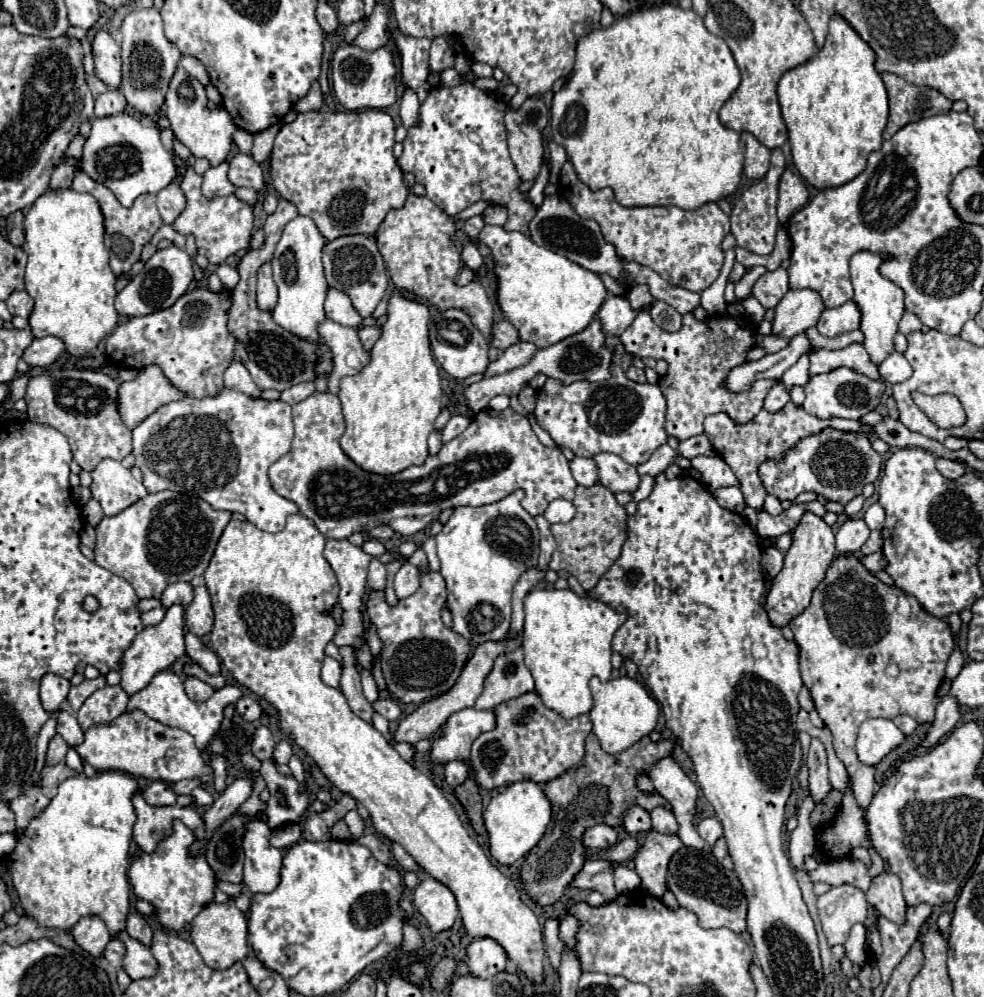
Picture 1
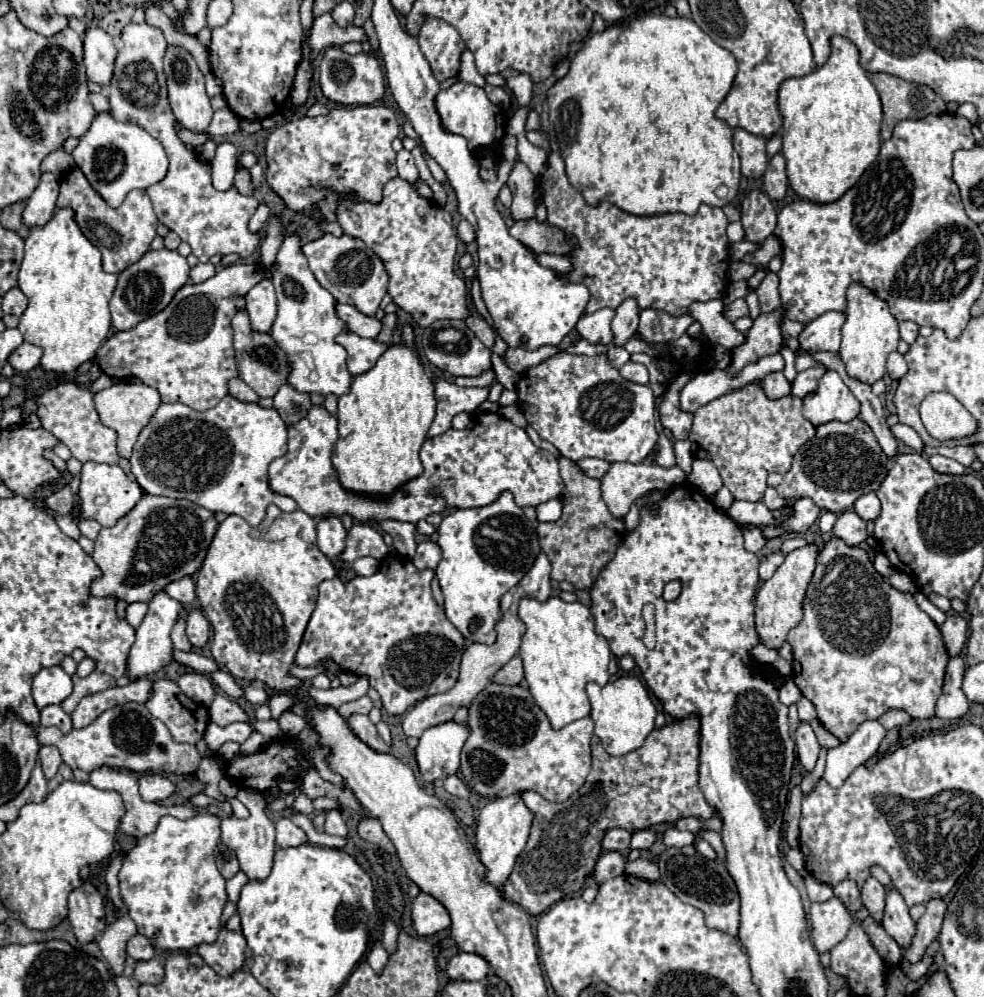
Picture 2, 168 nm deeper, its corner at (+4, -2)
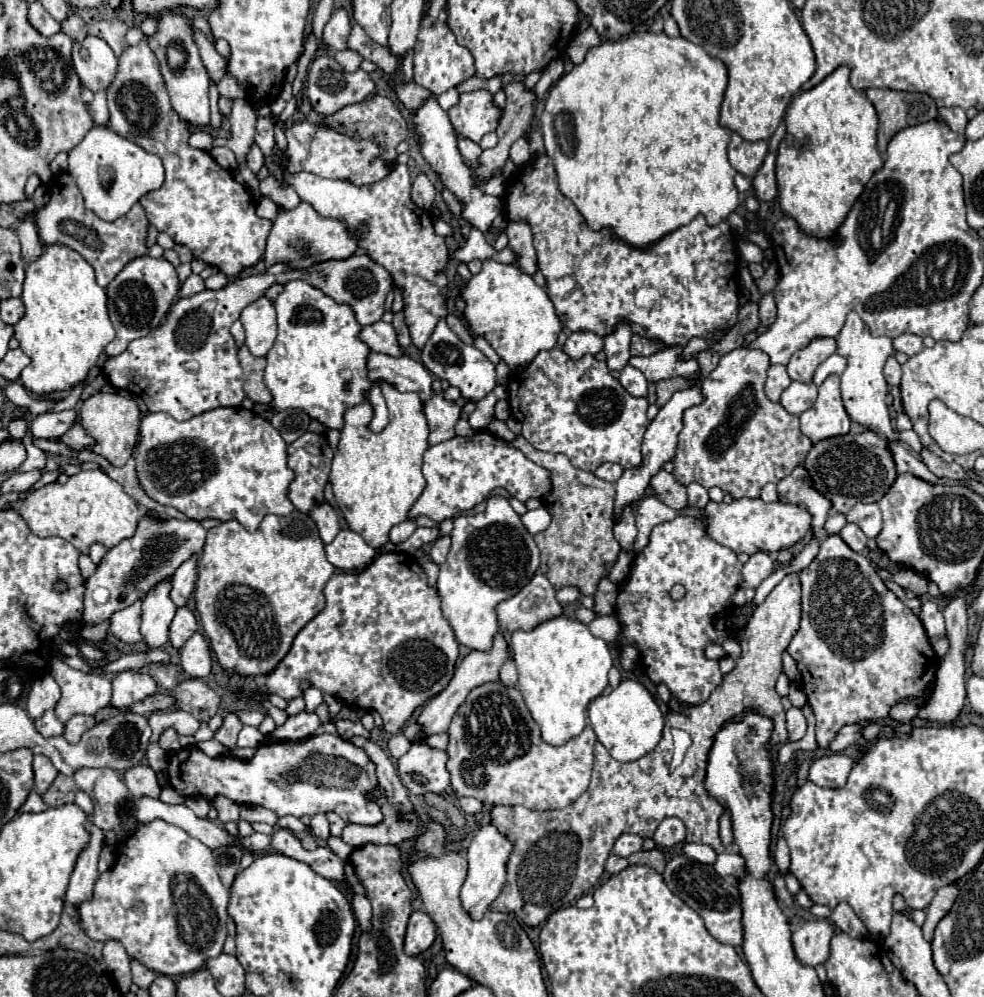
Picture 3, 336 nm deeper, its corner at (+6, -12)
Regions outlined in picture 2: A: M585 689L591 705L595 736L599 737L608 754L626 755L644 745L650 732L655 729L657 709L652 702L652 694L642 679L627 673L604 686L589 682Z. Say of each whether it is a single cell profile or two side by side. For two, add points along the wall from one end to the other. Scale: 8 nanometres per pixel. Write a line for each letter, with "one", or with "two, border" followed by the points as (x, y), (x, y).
A: one

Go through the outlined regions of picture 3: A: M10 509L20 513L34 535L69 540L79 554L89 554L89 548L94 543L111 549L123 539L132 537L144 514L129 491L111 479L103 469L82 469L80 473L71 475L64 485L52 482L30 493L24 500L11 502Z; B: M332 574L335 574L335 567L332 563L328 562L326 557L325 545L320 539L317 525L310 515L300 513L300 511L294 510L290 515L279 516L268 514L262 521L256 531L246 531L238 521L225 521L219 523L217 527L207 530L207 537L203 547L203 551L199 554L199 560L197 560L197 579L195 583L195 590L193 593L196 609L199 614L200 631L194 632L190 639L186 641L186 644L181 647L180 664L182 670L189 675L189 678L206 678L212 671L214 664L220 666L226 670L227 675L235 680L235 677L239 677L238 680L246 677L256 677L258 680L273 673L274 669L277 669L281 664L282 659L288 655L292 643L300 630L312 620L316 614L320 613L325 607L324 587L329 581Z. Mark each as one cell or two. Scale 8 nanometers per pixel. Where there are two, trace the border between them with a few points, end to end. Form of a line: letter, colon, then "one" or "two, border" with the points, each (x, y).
A: one
B: two, border (201, 629), (208, 640), (215, 662)

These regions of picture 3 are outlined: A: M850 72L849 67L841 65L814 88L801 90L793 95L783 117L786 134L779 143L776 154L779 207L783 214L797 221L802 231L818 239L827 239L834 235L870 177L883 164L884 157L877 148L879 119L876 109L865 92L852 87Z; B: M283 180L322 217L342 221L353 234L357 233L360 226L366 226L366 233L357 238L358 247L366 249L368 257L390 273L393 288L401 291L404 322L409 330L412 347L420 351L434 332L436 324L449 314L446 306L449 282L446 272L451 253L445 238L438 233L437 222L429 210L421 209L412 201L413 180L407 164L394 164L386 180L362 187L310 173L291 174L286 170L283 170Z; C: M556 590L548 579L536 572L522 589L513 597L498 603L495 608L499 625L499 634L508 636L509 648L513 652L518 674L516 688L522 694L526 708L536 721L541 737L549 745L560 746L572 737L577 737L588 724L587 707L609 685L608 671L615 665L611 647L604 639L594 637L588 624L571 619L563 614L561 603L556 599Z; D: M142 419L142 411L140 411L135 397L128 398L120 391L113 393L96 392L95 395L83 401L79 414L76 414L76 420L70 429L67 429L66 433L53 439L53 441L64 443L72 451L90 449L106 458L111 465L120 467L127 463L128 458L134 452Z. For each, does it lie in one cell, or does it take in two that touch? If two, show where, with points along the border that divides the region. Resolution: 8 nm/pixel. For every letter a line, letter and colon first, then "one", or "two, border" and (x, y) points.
A: one
B: one
C: two, border (562, 614), (559, 613), (555, 616), (547, 617), (529, 629), (518, 628), (507, 635)
D: two, border (79, 414), (82, 426), (94, 438), (95, 444), (91, 449)

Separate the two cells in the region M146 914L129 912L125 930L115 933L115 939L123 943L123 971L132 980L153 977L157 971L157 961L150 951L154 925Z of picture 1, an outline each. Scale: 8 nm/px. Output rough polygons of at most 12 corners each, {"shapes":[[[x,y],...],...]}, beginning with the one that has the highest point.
{"shapes":[[[129,912],[125,931],[142,945],[152,942],[154,925],[146,914]],[[115,933],[123,943],[123,971],[132,980],[153,977],[157,961],[149,947]]]}

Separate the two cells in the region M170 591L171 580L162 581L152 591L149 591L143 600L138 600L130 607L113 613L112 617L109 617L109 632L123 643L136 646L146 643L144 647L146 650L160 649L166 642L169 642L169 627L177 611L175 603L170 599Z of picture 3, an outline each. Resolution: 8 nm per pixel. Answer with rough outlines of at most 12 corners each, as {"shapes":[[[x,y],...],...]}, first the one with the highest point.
{"shapes":[[[171,580],[142,600],[140,633],[144,649],[169,642],[176,616]],[[143,603],[109,617],[109,632],[123,643],[140,645]]]}

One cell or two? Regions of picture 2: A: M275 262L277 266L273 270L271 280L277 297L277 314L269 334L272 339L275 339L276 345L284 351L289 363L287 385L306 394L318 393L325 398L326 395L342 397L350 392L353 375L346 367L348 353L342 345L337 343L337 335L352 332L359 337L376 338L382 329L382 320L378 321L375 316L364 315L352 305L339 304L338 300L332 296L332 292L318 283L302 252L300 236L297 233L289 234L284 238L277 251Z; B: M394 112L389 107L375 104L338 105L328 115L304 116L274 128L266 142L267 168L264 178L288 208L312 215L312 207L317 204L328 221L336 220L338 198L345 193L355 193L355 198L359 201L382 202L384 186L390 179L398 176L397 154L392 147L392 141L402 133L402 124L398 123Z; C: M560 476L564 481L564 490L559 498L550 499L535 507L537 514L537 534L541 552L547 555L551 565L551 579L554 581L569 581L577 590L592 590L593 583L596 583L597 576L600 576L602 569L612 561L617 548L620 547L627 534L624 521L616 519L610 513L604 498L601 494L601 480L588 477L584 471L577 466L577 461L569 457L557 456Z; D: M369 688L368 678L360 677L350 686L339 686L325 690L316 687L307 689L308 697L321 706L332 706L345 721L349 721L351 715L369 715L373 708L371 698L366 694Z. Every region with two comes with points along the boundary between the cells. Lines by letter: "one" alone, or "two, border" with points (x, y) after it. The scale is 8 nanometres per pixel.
A: two, border (339, 304), (335, 311), (347, 325), (349, 331)
B: one
C: two, border (559, 498), (558, 500), (561, 503), (560, 516), (556, 520), (539, 521), (537, 523)
D: two, border (366, 695), (364, 694), (344, 702), (336, 708)

